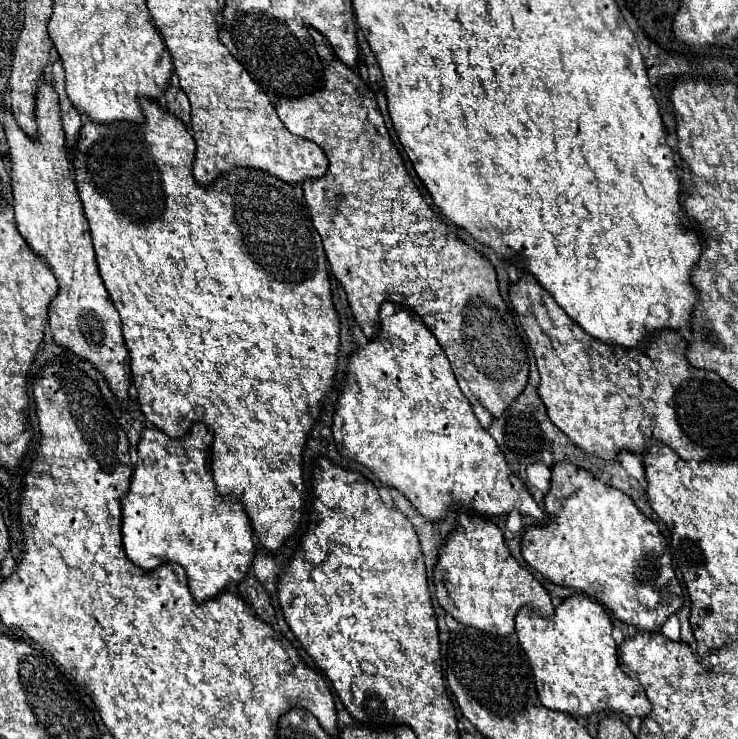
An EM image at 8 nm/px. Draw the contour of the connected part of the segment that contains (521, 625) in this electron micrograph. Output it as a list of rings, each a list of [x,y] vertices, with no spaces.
[[[585,594],[565,598],[551,618],[543,618],[533,612],[531,606],[519,608],[515,634],[533,668],[539,700],[547,708],[581,718],[593,712],[617,712],[629,718],[645,718],[651,712],[643,686],[631,680],[619,666],[611,628],[613,624],[603,606],[589,600]]]

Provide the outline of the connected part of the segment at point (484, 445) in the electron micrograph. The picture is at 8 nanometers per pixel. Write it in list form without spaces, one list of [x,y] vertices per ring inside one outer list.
[[[383,302],[379,320],[379,334],[365,346],[359,346],[347,360],[345,380],[331,426],[339,452],[371,468],[385,486],[403,492],[427,520],[443,520],[451,504],[461,504],[479,514],[493,516],[519,510],[525,516],[543,520],[545,512],[535,504],[525,484],[509,470],[497,442],[475,418],[469,400],[463,396],[451,372],[443,348],[423,320],[419,320],[411,308],[397,302]]]

